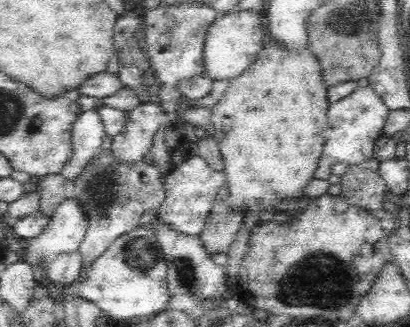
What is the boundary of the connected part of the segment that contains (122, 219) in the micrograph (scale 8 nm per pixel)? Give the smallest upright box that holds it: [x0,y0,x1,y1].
[69,147,166,266]

